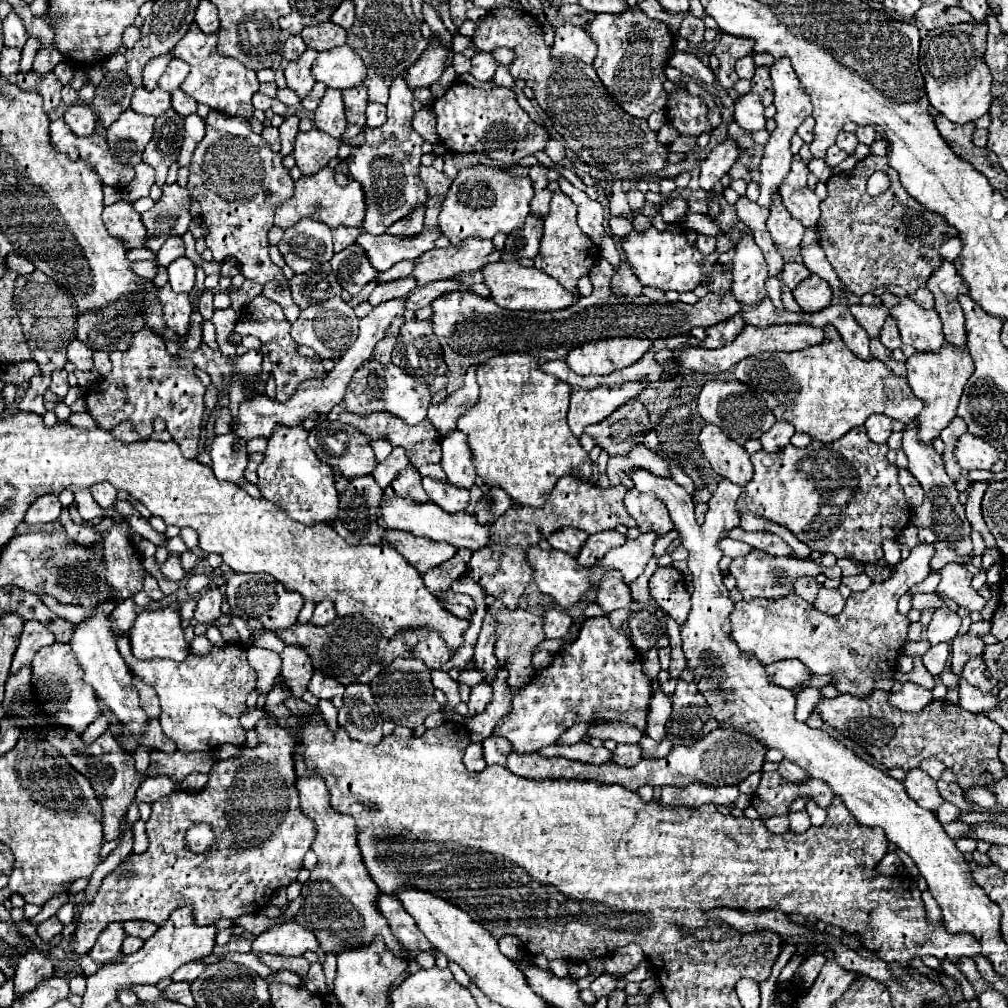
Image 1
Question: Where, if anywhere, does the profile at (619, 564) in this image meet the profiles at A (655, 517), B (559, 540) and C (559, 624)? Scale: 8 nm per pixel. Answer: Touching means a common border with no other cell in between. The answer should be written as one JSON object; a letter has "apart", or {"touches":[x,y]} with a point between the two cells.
{"A":{"touches":[651,531]},"B":"apart","C":"apart"}

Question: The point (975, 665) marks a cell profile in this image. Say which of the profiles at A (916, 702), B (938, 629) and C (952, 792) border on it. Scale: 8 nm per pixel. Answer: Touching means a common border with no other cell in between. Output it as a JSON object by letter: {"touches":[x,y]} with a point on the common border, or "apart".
{"A":"apart","B":"apart","C":"apart"}

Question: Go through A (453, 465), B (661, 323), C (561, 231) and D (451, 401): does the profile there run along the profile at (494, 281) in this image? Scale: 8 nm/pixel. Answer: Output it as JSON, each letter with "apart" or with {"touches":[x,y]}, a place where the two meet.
{"A":"apart","B":{"touches":[530,310]},"C":{"touches":[556,281]},"D":"apart"}

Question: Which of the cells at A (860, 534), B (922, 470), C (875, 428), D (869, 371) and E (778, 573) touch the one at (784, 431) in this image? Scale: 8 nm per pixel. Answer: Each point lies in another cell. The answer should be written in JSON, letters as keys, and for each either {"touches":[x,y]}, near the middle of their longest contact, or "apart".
{"A":{"touches":[774,451]},"B":"apart","C":"apart","D":{"touches":[788,423]},"E":"apart"}

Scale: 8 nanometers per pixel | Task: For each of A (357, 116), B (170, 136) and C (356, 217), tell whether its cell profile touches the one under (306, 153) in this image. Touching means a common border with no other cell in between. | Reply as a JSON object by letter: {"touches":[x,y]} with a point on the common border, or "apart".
{"A":"apart","B":"apart","C":{"touches":[316,172]}}

